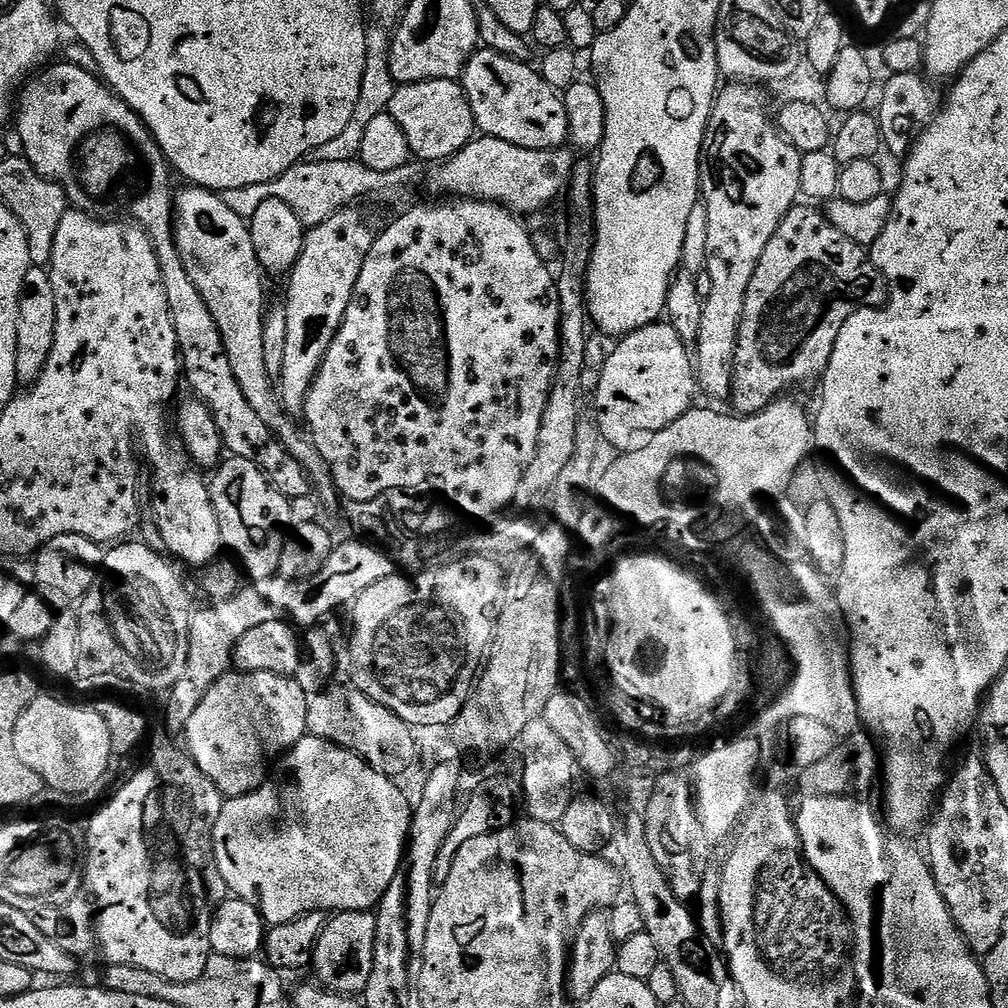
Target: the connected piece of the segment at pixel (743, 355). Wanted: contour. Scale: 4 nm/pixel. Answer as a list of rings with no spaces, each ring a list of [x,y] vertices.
[[[794,206],[784,215],[778,230],[774,230],[774,238],[766,242],[766,250],[762,250],[762,258],[758,258],[754,278],[750,278],[750,286],[746,290],[746,302],[742,306],[738,326],[730,397],[730,404],[736,407],[733,409],[745,416],[761,412],[773,400],[791,393],[791,388],[799,384],[819,381],[846,318],[853,314],[852,299],[858,300],[868,292],[867,305],[883,307],[891,292],[888,281],[876,271],[867,251],[858,242],[850,242],[846,234],[841,234],[828,221],[827,215],[816,209],[819,207],[800,207]]]

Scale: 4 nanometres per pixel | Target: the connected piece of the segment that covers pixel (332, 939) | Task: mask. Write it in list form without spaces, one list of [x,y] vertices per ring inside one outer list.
[[[371,911],[366,912],[337,912],[325,923],[322,934],[318,938],[318,942],[312,951],[311,971],[316,971],[315,979],[319,981],[325,988],[329,988],[331,992],[340,992],[344,996],[356,996],[363,993],[366,982],[370,982],[370,970],[374,970],[374,942],[376,941],[376,918]]]

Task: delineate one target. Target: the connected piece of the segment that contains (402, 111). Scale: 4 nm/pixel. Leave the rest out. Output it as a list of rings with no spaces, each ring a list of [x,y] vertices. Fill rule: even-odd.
[[[427,80],[413,84],[401,84],[390,98],[388,115],[398,122],[402,134],[406,134],[409,153],[420,162],[443,162],[449,160],[458,150],[462,150],[477,135],[476,119],[470,110],[470,102],[464,93],[463,83],[454,80]]]

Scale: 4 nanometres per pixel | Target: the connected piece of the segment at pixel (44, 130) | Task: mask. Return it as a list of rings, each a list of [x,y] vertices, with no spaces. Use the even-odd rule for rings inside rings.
[[[49,63],[43,70],[37,71],[19,89],[14,124],[16,120],[16,132],[20,135],[21,146],[24,147],[22,149],[24,159],[30,161],[34,170],[38,170],[38,174],[62,186],[73,209],[89,212],[91,216],[101,218],[127,218],[139,224],[148,233],[160,263],[162,286],[166,286],[166,302],[170,306],[174,322],[176,345],[180,348],[183,379],[196,391],[193,392],[195,399],[200,400],[210,410],[218,426],[221,445],[231,455],[246,458],[246,462],[254,462],[254,466],[264,471],[273,486],[287,500],[313,495],[312,480],[298,462],[298,458],[294,458],[278,443],[272,431],[266,426],[266,422],[258,418],[254,406],[246,402],[246,394],[242,394],[242,386],[238,386],[238,378],[234,378],[234,370],[230,370],[230,358],[226,358],[226,346],[222,334],[206,302],[202,300],[202,294],[198,294],[198,286],[194,286],[190,274],[186,274],[186,266],[176,248],[174,187],[172,188],[174,172],[168,163],[168,157],[152,137],[152,131],[144,124],[143,118],[125,100],[116,95],[91,67],[88,69],[80,64],[56,63]]]

